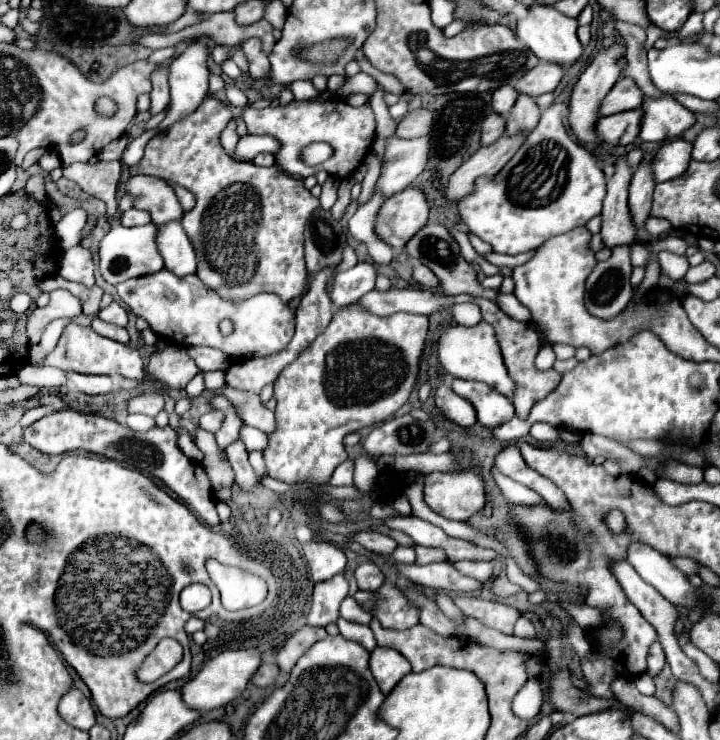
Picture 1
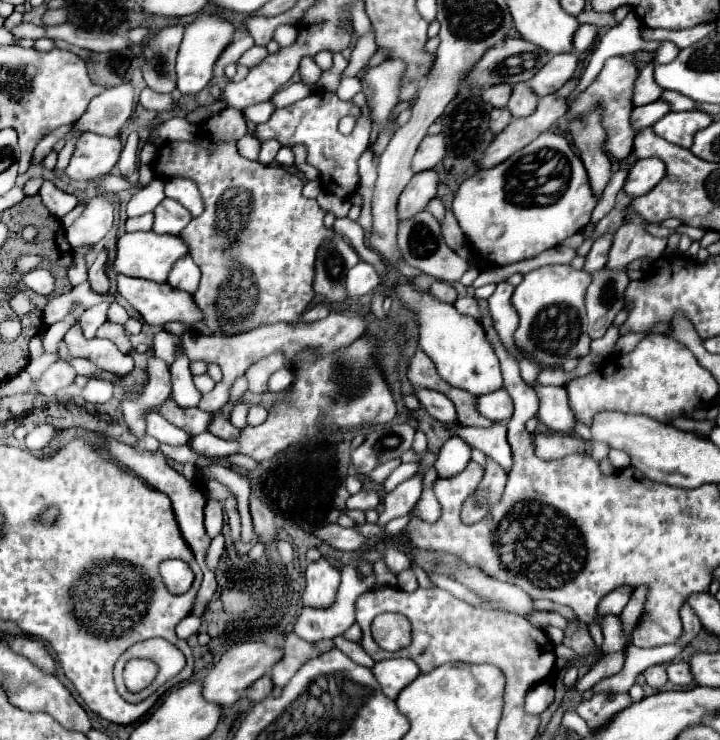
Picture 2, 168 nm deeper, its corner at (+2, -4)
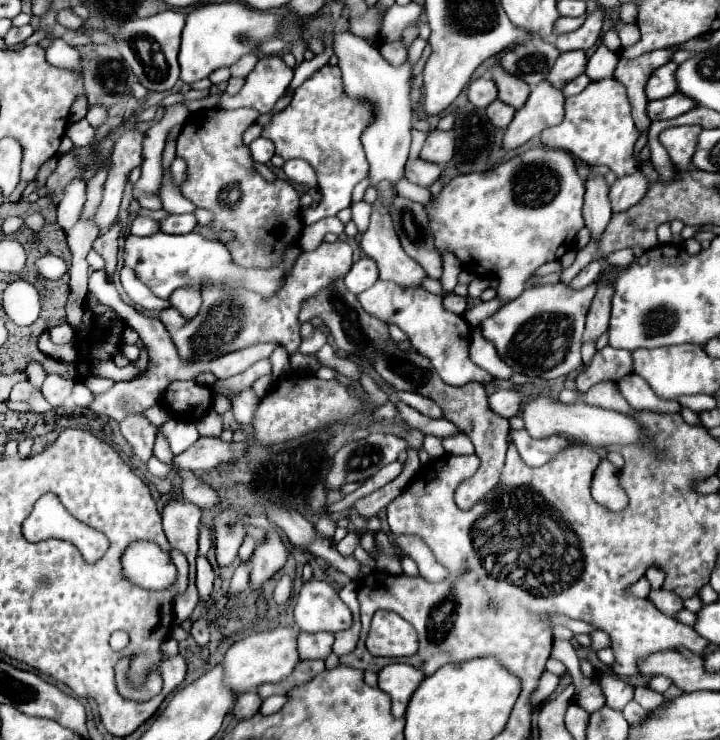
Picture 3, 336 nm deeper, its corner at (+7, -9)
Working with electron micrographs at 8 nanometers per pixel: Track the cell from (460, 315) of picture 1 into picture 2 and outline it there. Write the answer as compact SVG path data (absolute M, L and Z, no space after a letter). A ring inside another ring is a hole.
M471 296L459 298L459 300L455 302L455 308L457 308L461 314L467 314L467 316L473 316L475 320L481 320L481 312L479 312L477 298L471 298Z

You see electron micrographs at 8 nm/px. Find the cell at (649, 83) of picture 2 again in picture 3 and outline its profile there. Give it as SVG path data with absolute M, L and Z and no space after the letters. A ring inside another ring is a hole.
M666 63L662 67L658 67L648 83L646 83L646 97L648 101L654 101L654 99L664 99L668 95L674 95L678 89L676 89L676 81L674 81L674 71L676 71L676 63Z

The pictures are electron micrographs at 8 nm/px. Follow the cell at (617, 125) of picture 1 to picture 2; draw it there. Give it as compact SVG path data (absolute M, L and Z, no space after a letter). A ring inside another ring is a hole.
M657 100L657 102L651 102L651 104L639 106L639 108L635 108L633 114L631 114L631 124L633 124L635 130L653 126L653 124L655 124L657 120L661 120L669 110L671 110L669 104L663 102L663 100Z

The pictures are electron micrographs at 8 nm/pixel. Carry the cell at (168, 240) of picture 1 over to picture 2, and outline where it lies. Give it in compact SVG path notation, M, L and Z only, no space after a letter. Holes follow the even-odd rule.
M187 256L187 258L181 258L177 262L177 266L173 266L171 274L169 274L169 284L177 290L183 290L183 292L189 292L189 294L195 294L197 286L199 286L199 278L201 278L201 272L199 268L195 266L195 262Z

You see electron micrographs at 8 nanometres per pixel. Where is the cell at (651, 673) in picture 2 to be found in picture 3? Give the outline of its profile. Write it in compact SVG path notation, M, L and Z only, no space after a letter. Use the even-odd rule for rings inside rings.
M644 685L644 687L636 687L634 701L638 701L646 711L652 711L652 709L656 709L656 707L660 707L664 703L664 695L656 693L648 685Z

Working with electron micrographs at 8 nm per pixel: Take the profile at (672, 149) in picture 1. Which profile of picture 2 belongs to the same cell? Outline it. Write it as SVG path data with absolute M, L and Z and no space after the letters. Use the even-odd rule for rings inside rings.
M645 158L645 160L637 160L637 164L629 170L629 176L625 180L623 192L631 198L635 196L643 196L649 190L653 190L657 186L657 182L663 178L665 166L663 162L659 162L657 158Z

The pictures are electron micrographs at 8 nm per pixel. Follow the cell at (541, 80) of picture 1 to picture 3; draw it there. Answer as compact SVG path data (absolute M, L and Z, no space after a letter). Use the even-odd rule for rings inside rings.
M568 51L568 53L560 53L560 57L556 59L550 75L546 77L548 83L552 83L554 87L562 89L568 81L572 81L574 77L578 77L580 73L584 73L586 69L586 53L584 51Z

